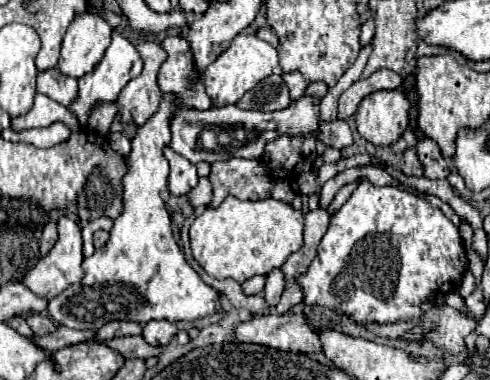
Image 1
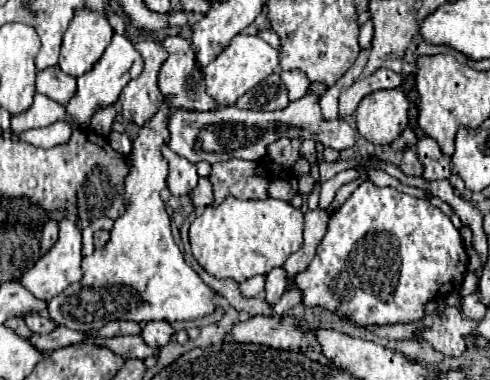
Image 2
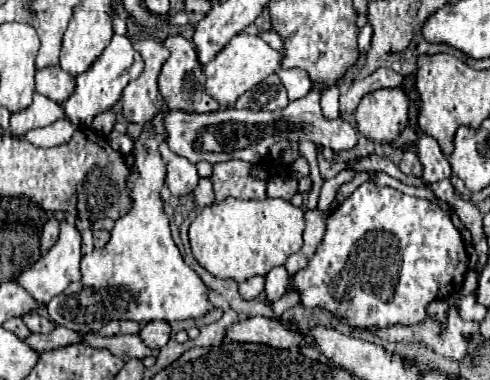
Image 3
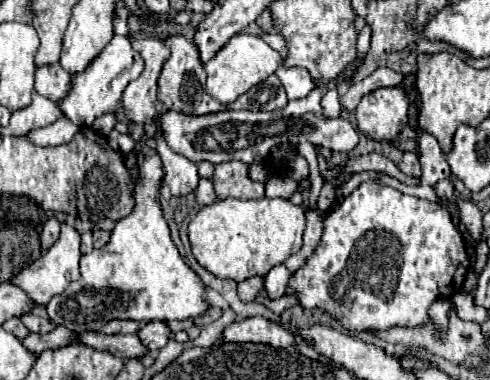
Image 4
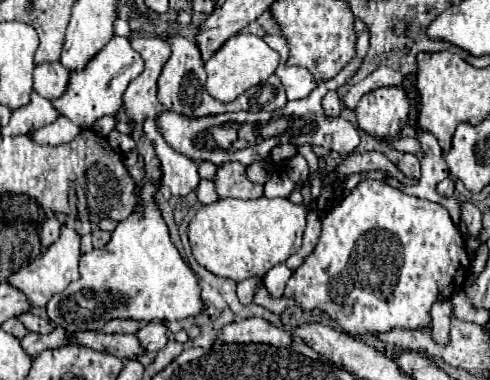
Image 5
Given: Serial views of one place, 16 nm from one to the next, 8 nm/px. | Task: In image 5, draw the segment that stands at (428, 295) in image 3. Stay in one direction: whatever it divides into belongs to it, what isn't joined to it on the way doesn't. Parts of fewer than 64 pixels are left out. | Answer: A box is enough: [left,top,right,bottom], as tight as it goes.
[284,180,470,334]

